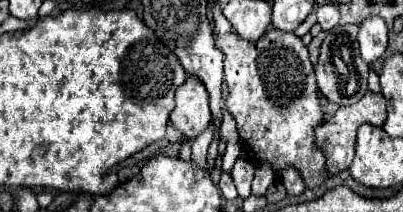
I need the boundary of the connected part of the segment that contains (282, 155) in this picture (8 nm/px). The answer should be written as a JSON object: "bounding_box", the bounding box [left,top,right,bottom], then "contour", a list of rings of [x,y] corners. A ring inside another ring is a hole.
{"bounding_box":[215,28,327,188],"contour":[[[269,28],[257,42],[225,34],[217,36],[215,44],[225,56],[225,82],[229,88],[225,110],[237,122],[245,152],[251,160],[271,162],[277,174],[287,164],[293,164],[303,174],[307,188],[321,186],[327,172],[325,158],[313,144],[313,130],[323,122],[323,112],[319,108],[315,70],[301,38],[293,32]]]}

